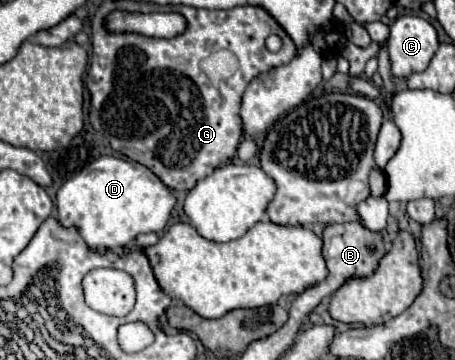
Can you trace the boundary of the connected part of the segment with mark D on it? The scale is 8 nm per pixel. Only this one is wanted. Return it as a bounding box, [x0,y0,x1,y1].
[56,155,176,253]

